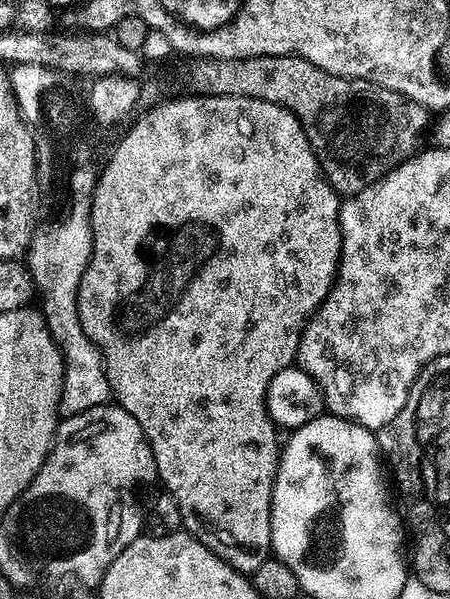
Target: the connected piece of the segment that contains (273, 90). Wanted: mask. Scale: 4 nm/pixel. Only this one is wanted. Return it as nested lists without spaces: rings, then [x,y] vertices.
[[[295,54],[256,56],[249,59],[248,66],[254,69],[250,74],[251,84],[262,89],[257,91],[257,98],[283,106],[296,116],[296,120],[300,120],[310,147],[318,155],[326,181],[339,195],[360,193],[365,186],[370,186],[377,178],[382,177],[395,160],[410,157],[419,145],[418,136],[422,129],[423,132],[427,129],[428,111],[425,106],[416,104],[411,98],[405,98],[400,92],[377,86],[375,82],[341,78],[332,72],[324,72],[324,68],[316,68],[316,64],[297,58]]]

